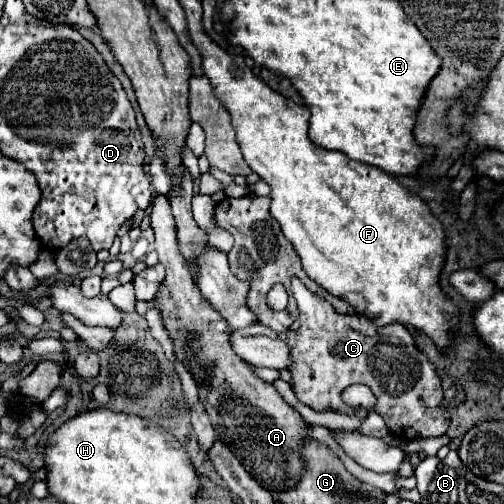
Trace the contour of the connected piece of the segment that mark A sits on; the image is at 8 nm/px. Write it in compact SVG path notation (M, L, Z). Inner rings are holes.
M167 196L155 198L151 210L151 228L155 232L155 250L159 262L167 268L154 305L161 312L163 322L173 338L175 356L195 378L199 386L199 398L207 408L217 438L239 456L247 472L263 488L277 496L285 488L295 486L303 472L297 446L299 438L307 436L305 420L281 398L273 384L257 378L251 366L233 352L229 340L231 326L227 320L223 320L223 316L219 316L219 312L215 312L215 308L211 308L211 304L207 304L199 288L195 288L185 260L179 254L175 220Z

